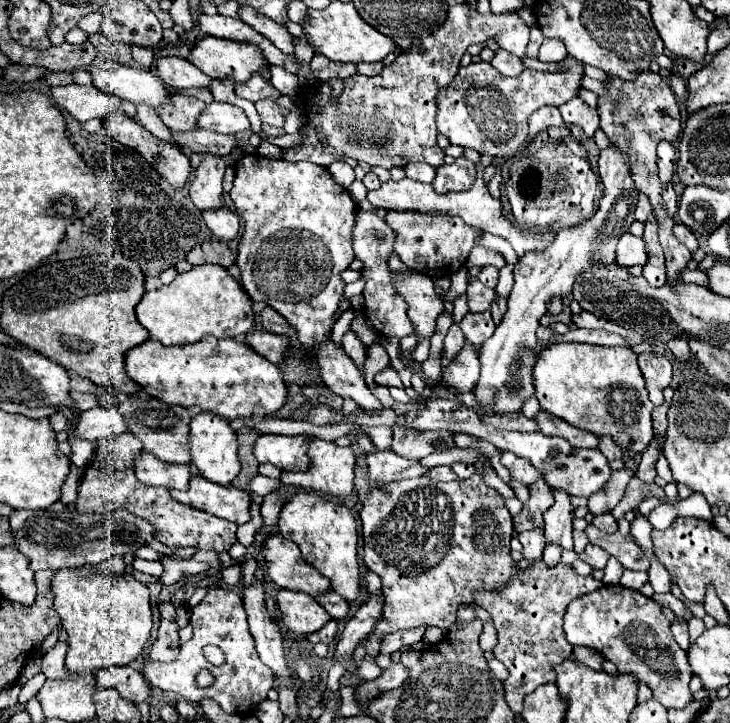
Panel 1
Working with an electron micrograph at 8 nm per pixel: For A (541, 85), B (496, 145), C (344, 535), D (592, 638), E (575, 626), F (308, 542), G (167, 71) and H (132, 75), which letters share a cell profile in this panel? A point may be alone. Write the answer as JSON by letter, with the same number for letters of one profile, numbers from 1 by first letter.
{"A":1,"B":1,"C":2,"D":3,"E":3,"F":2,"G":4,"H":5}

